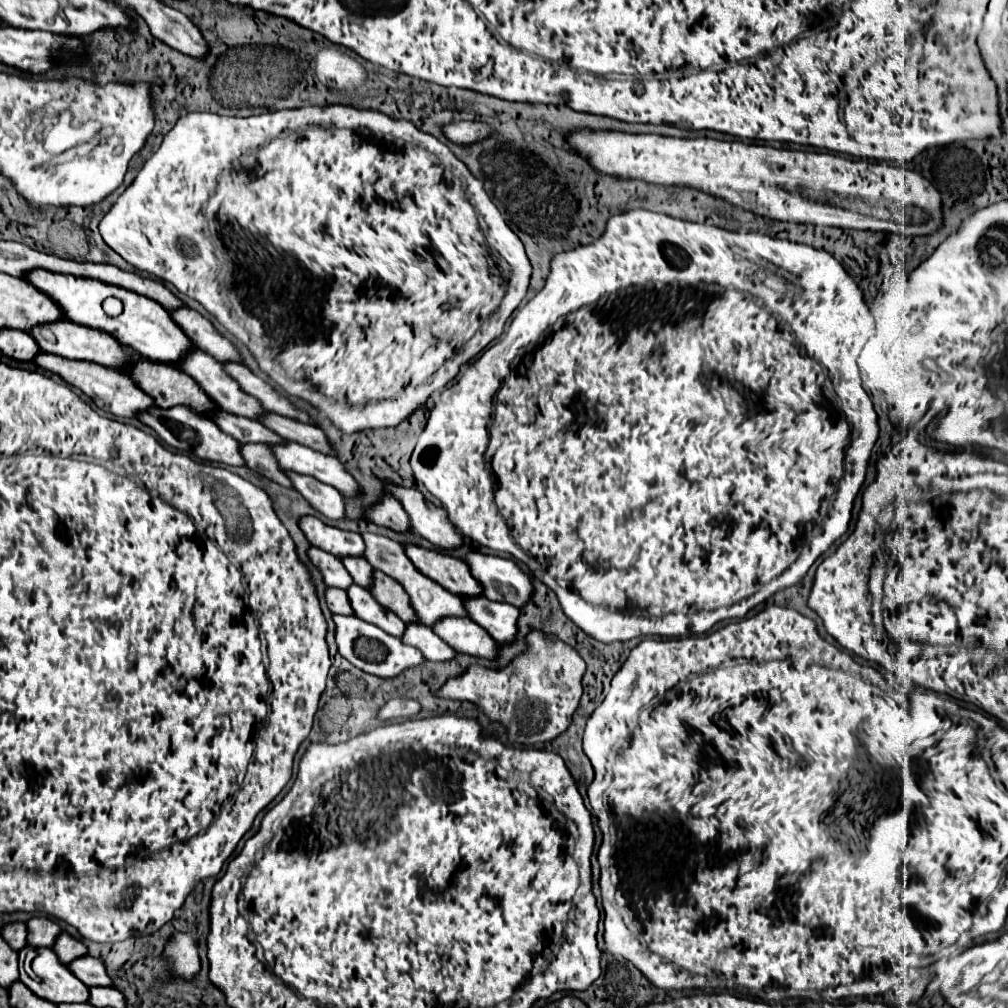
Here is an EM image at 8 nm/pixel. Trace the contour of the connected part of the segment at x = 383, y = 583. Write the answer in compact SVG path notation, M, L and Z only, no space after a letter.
M375 570L375 572L373 572L373 584L371 584L371 590L369 590L369 592L371 592L387 610L395 612L405 624L417 622L415 612L411 610L407 592L403 590L403 586L401 586L399 582L395 582L393 578L389 578L387 574Z

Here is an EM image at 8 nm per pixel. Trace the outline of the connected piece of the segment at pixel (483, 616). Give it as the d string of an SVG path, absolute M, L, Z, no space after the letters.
M467 596L463 598L467 616L489 632L489 636L501 644L507 644L515 638L519 610L507 602L493 602L485 596Z

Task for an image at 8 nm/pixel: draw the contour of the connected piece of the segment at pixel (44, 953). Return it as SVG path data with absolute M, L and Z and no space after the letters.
M25 946L19 954L19 978L21 982L33 990L37 996L59 1004L59 1002L87 1002L87 986L79 982L67 966L55 958L55 952L51 948L35 948L37 956L31 962L33 972L39 976L39 980L33 980L25 970L23 970L23 958L29 952L29 946Z

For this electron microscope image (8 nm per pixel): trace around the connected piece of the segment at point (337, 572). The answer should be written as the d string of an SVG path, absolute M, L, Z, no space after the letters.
M311 546L311 550L307 550L307 556L309 556L311 564L321 572L323 582L327 586L337 586L337 588L343 588L343 590L347 586L351 586L353 578L349 576L349 572L345 570L345 566L339 562L337 556L327 554L325 550L315 548L315 546Z

